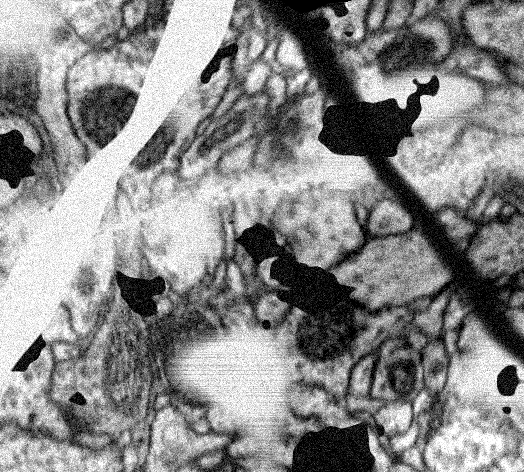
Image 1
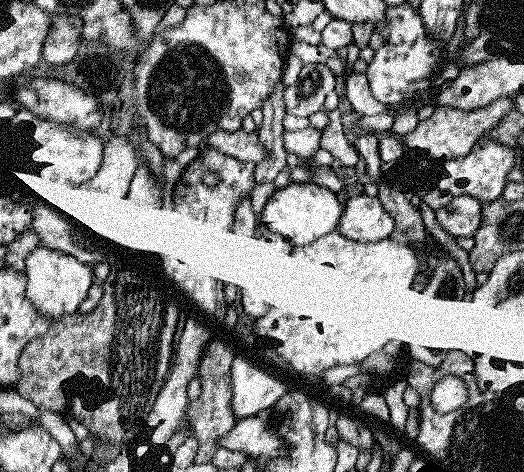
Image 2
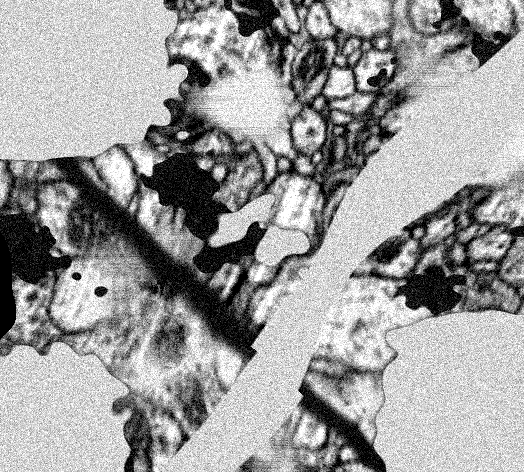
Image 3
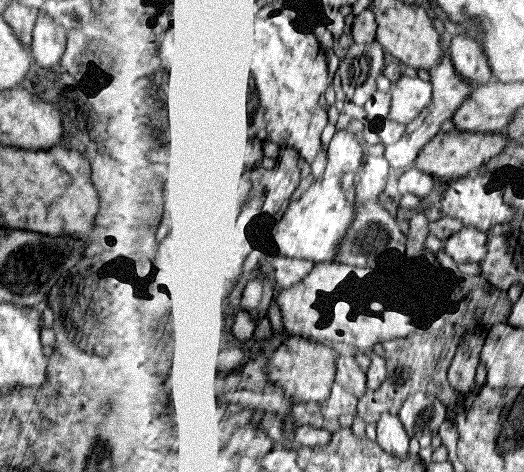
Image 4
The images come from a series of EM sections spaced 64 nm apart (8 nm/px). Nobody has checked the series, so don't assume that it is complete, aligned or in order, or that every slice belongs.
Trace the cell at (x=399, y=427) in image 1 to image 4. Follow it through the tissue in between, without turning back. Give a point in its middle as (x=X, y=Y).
(x=390, y=435)

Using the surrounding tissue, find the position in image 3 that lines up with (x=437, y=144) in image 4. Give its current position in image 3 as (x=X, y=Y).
(x=401, y=106)

